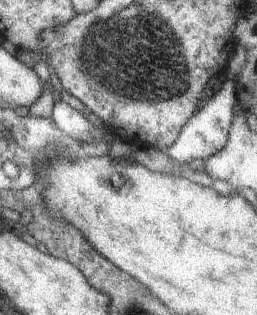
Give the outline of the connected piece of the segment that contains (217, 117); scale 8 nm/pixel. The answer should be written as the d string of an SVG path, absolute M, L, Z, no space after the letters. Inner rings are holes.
M222 78L223 87L211 100L205 100L205 106L201 108L185 125L185 129L179 134L179 139L171 146L162 150L171 160L179 165L189 163L195 159L203 161L220 152L227 143L227 136L234 120L234 107L236 104L236 80Z

